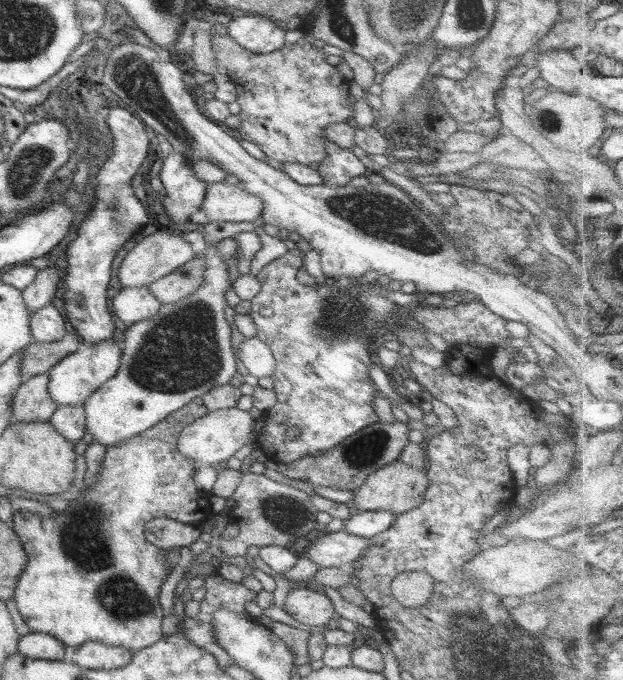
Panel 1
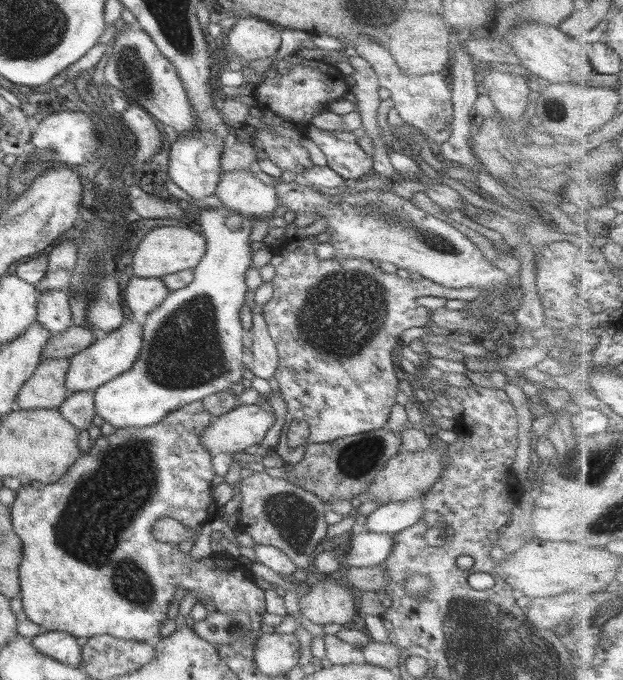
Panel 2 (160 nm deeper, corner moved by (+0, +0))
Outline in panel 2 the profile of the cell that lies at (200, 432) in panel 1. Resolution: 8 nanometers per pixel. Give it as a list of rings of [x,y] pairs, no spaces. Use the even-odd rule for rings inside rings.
[[[240,405],[225,415],[213,418],[201,433],[200,443],[211,456],[219,452],[239,452],[260,444],[265,432],[274,423],[270,409]]]

